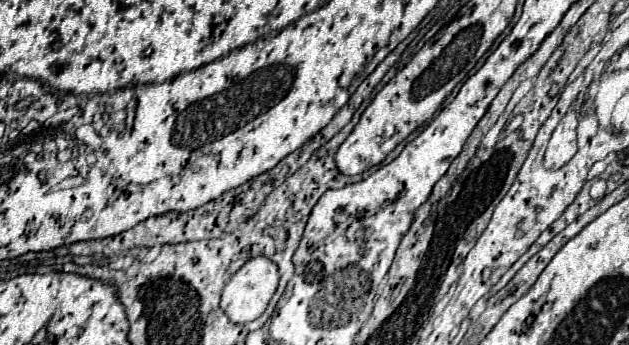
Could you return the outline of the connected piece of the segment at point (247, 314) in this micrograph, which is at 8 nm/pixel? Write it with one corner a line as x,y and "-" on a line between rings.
263,256
251,258
227,282
227,286
223,290
223,296
221,296
221,310
229,316
231,322
235,322
235,324
247,324
247,322
259,318
265,312
271,296
277,290
277,284
279,284
277,264
273,264
269,258
263,258

